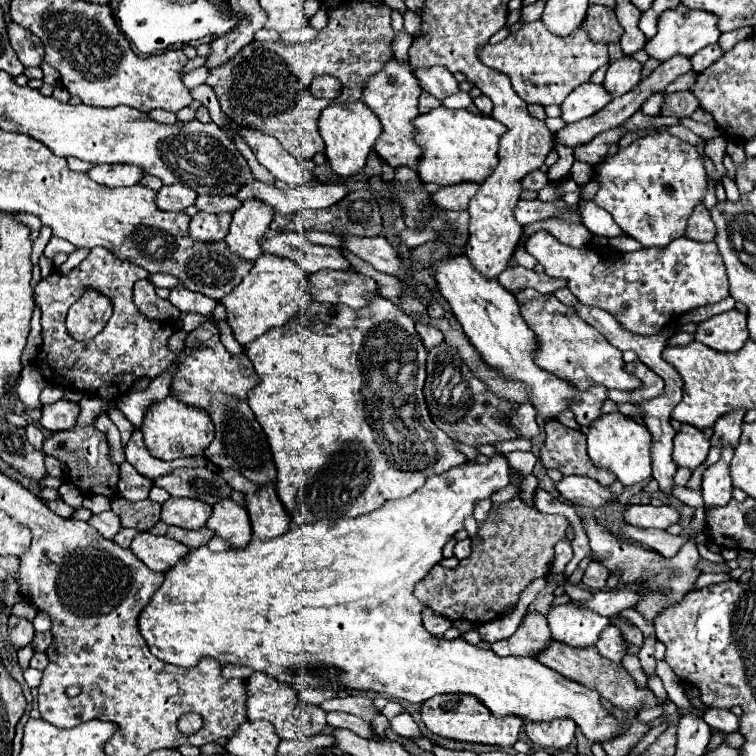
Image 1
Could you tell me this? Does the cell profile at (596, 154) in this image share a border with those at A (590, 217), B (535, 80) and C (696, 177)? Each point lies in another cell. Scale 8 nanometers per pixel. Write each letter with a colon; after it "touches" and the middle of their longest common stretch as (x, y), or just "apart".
A: apart
B: apart
C: touches (599, 160)

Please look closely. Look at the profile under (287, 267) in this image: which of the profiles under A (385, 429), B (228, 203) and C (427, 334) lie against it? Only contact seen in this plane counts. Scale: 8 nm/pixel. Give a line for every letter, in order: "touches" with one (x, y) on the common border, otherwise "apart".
A: touches (280, 325)
B: apart
C: apart

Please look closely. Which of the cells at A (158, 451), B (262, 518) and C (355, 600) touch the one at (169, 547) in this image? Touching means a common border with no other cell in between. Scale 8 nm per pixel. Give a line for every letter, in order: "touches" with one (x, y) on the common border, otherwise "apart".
A: apart
B: apart
C: touches (179, 561)

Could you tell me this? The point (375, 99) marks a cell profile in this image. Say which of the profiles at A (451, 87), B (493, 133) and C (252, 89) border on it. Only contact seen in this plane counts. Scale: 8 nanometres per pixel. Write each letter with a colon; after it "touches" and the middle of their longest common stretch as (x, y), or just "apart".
A: touches (417, 79)
B: touches (415, 140)
C: touches (373, 74)

